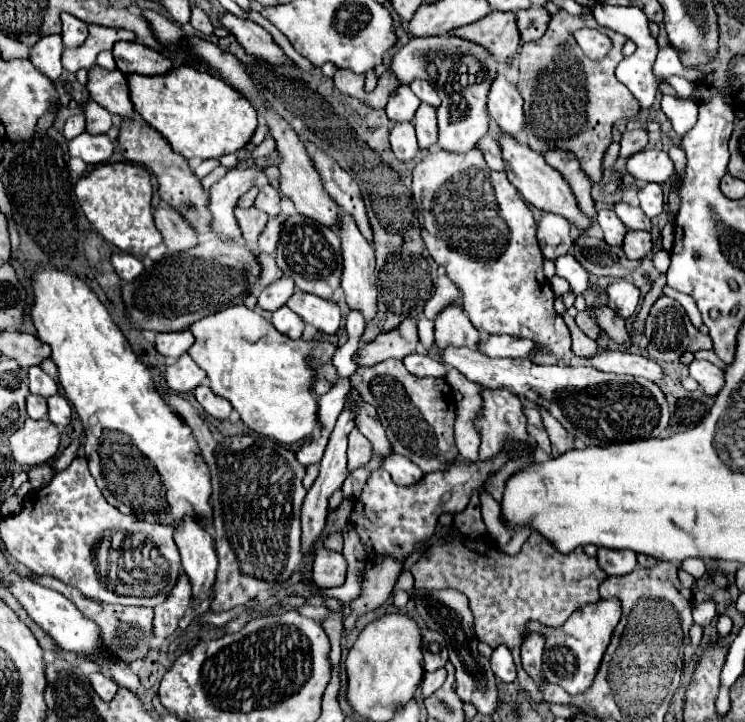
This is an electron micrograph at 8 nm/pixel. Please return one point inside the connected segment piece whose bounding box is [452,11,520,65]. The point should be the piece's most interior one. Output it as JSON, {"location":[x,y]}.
{"location":[498,31]}

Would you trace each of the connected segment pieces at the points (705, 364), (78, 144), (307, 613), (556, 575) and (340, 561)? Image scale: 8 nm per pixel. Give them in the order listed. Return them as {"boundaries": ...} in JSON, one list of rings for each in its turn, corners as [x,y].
{"boundaries":[[[[694,359],[688,369],[690,369],[690,377],[694,377],[698,381],[698,385],[706,397],[714,397],[722,389],[724,373],[710,361]]],[[[82,133],[80,137],[74,137],[68,143],[68,147],[70,147],[72,157],[80,157],[82,161],[86,161],[90,165],[106,163],[114,153],[114,143],[104,133],[102,135]]],[[[306,604],[304,606],[301,606],[299,608],[296,609],[296,611],[308,618],[314,619],[318,622],[321,622],[322,619],[325,619],[328,616],[328,613],[330,613],[330,611],[328,611],[328,609],[323,606],[313,606],[310,604]]],[[[452,529],[452,539],[442,539],[430,545],[424,555],[412,565],[414,589],[458,589],[470,601],[474,613],[476,637],[488,643],[492,649],[500,643],[506,645],[514,657],[518,669],[518,683],[538,703],[542,702],[542,685],[536,683],[520,663],[522,629],[530,620],[544,625],[560,625],[576,609],[600,601],[598,587],[608,577],[596,563],[596,557],[588,557],[584,549],[572,553],[560,553],[538,531],[534,531],[520,553],[506,555],[490,539],[470,539]]],[[[326,547],[316,549],[316,561],[314,561],[314,583],[320,589],[340,587],[346,581],[346,569],[348,563],[342,553],[330,551]]]]}

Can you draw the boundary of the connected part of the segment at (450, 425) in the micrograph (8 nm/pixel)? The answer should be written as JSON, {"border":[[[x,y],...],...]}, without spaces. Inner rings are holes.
{"border":[[[382,361],[380,365],[360,367],[360,373],[354,373],[350,381],[356,385],[356,389],[360,389],[360,393],[364,393],[364,401],[378,411],[378,419],[386,429],[394,453],[408,457],[424,473],[448,469],[456,461],[456,401],[446,379],[420,379],[408,373],[402,361]]]}

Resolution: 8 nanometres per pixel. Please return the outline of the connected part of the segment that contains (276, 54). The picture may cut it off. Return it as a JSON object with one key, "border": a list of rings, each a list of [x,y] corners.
{"border":[[[228,11],[220,13],[218,21],[222,27],[226,27],[230,33],[236,35],[236,39],[246,49],[246,53],[262,57],[270,65],[292,65],[292,59],[286,57],[284,51],[274,43],[272,35],[264,27],[256,25],[254,21],[240,19]]]}

